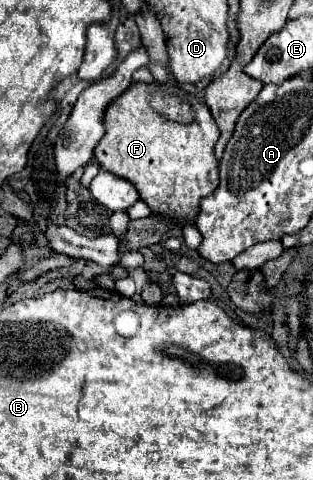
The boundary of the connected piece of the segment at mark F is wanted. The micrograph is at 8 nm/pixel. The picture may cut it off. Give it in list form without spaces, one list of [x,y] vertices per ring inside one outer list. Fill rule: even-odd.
[[[135,83],[107,105],[103,123],[105,137],[95,147],[95,161],[99,161],[103,169],[131,181],[151,211],[169,213],[169,217],[179,217],[183,223],[195,221],[201,197],[213,193],[219,183],[219,163],[213,155],[219,129],[207,105],[197,95],[181,89],[177,83]]]

